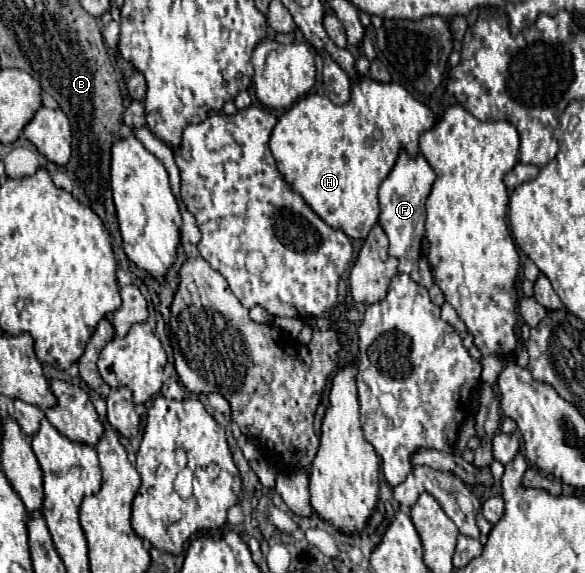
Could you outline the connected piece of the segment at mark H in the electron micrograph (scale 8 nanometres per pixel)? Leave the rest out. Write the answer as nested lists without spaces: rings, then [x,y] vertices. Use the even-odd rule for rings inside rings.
[[[361,77],[351,85],[351,99],[345,105],[335,105],[325,95],[305,95],[289,111],[285,111],[271,133],[271,153],[283,179],[297,191],[305,203],[331,227],[343,229],[351,239],[365,239],[379,219],[377,191],[381,181],[393,169],[399,151],[407,149],[413,157],[419,153],[419,135],[435,125],[433,113],[427,105],[417,101],[399,83],[379,83]]]

